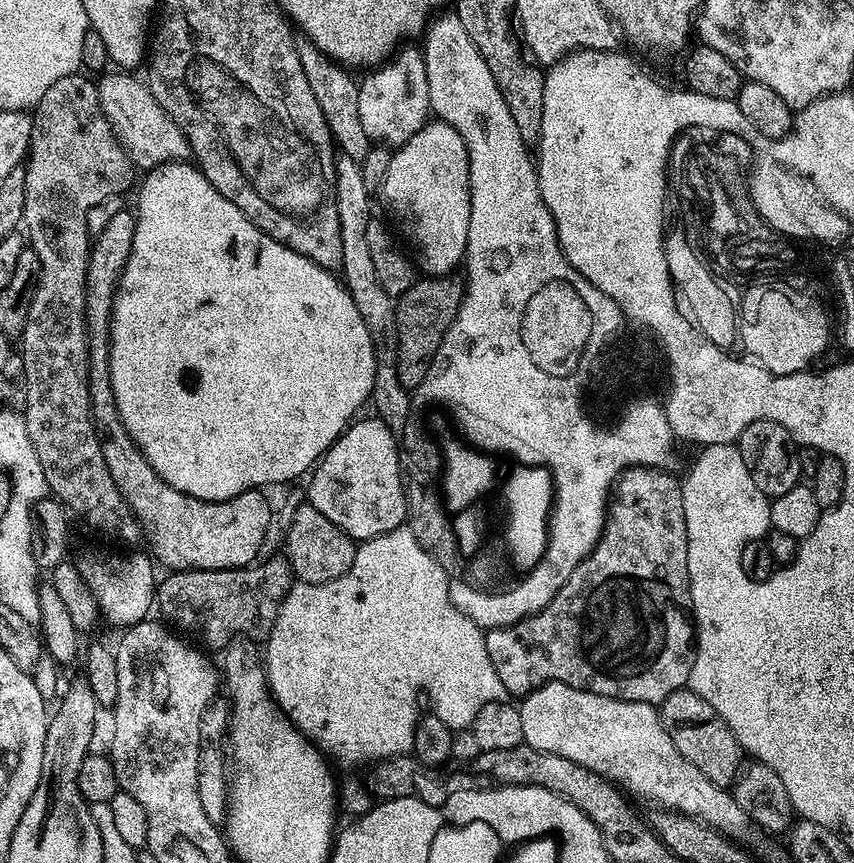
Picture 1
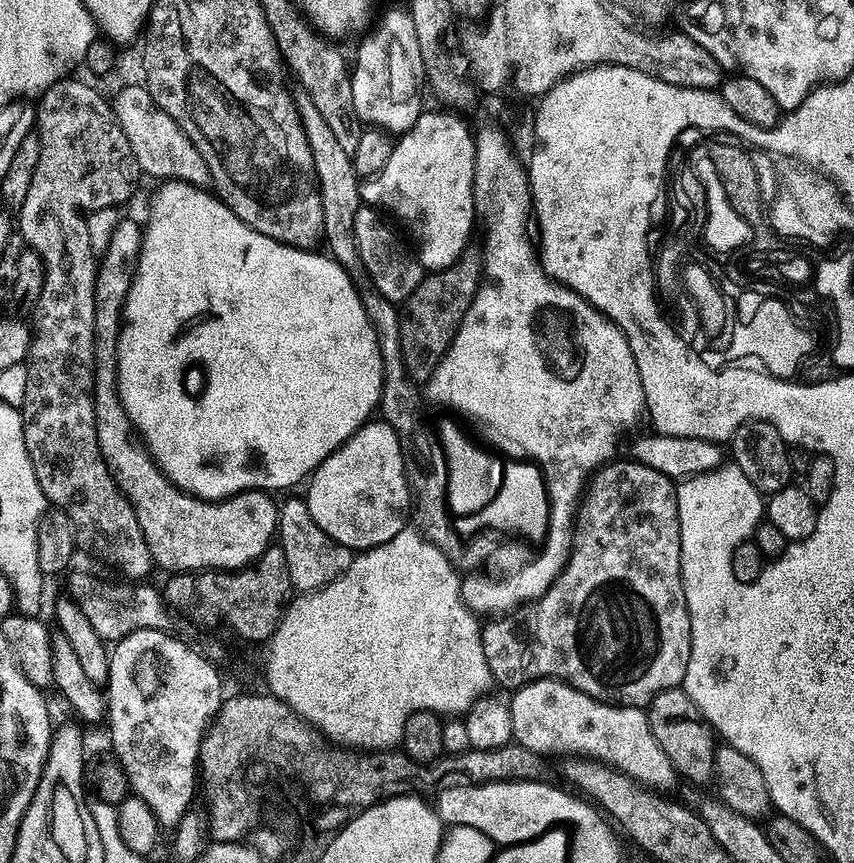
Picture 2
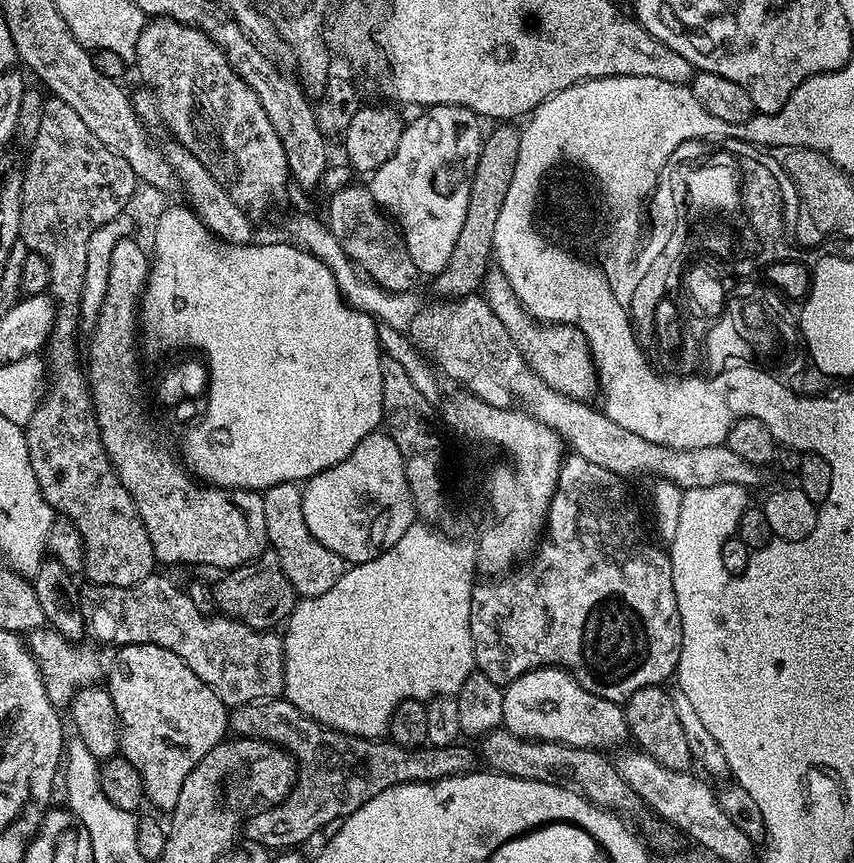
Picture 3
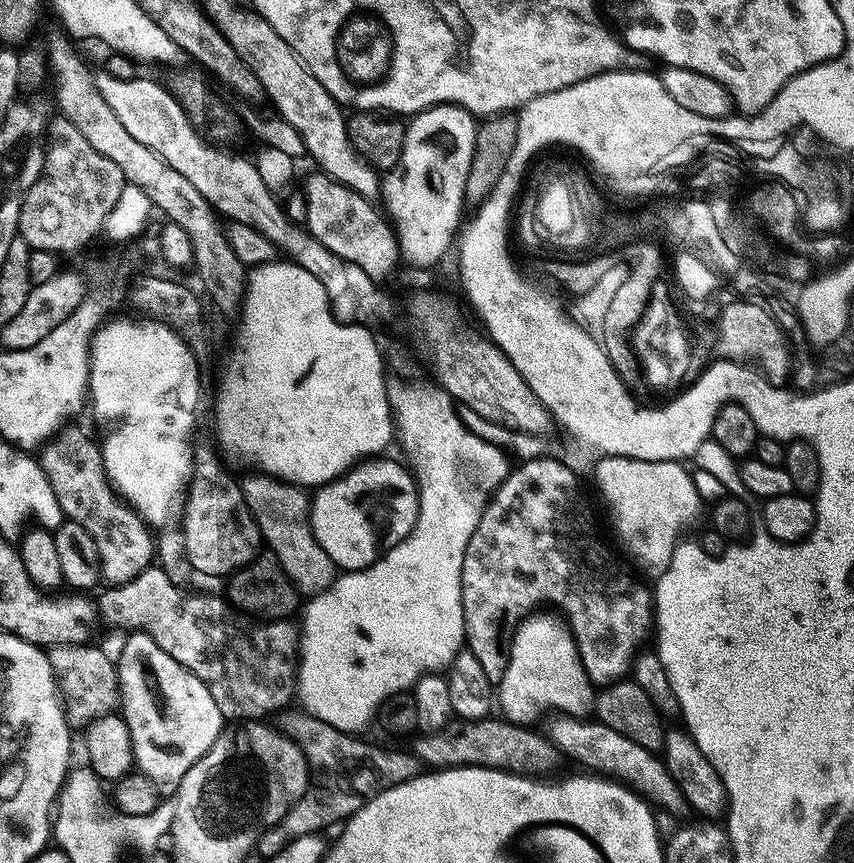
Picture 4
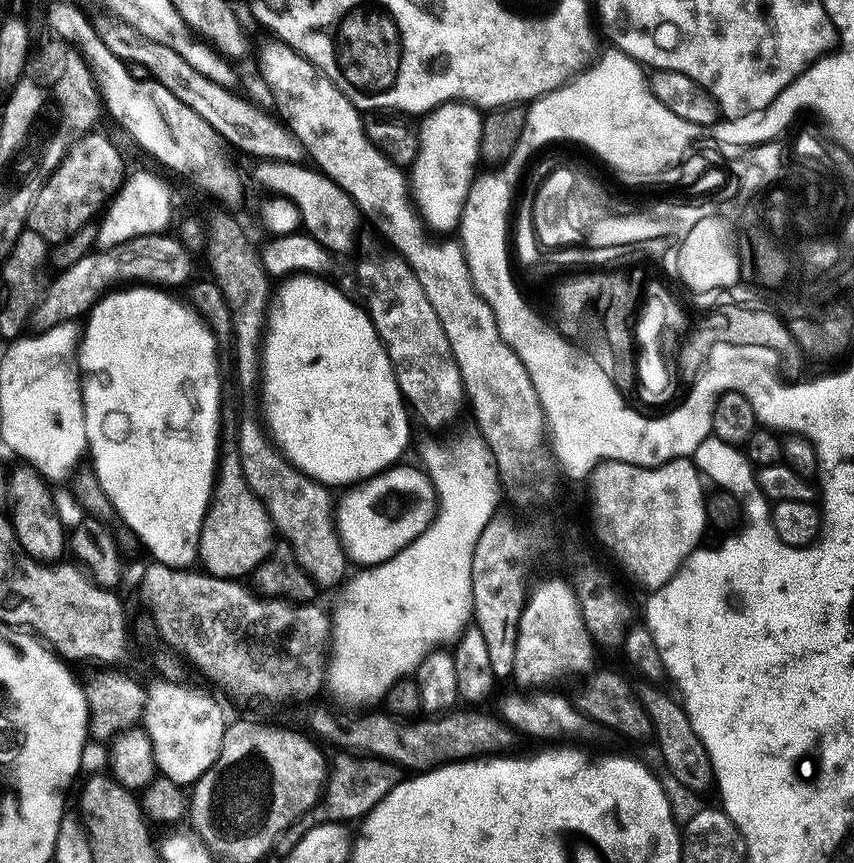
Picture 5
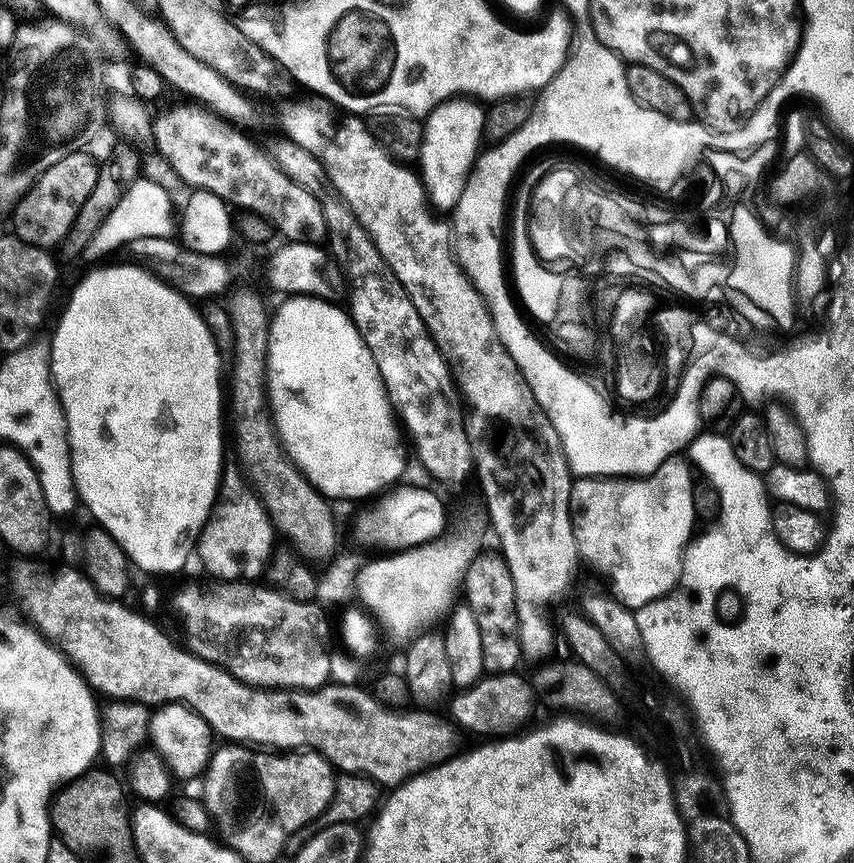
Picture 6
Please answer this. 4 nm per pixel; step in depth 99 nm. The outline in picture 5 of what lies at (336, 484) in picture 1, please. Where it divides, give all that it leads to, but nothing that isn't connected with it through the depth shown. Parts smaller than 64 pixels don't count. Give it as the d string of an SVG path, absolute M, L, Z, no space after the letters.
M393 466L387 468L385 472L379 472L378 475L370 477L369 480L363 481L355 486L349 487L348 492L340 501L334 504L334 533L339 538L341 545L348 544L396 544L392 546L403 546L414 542L414 538L418 538L418 534L422 534L426 530L426 526L434 515L434 496L431 485L427 482L425 475L417 468L400 468L401 466Z

